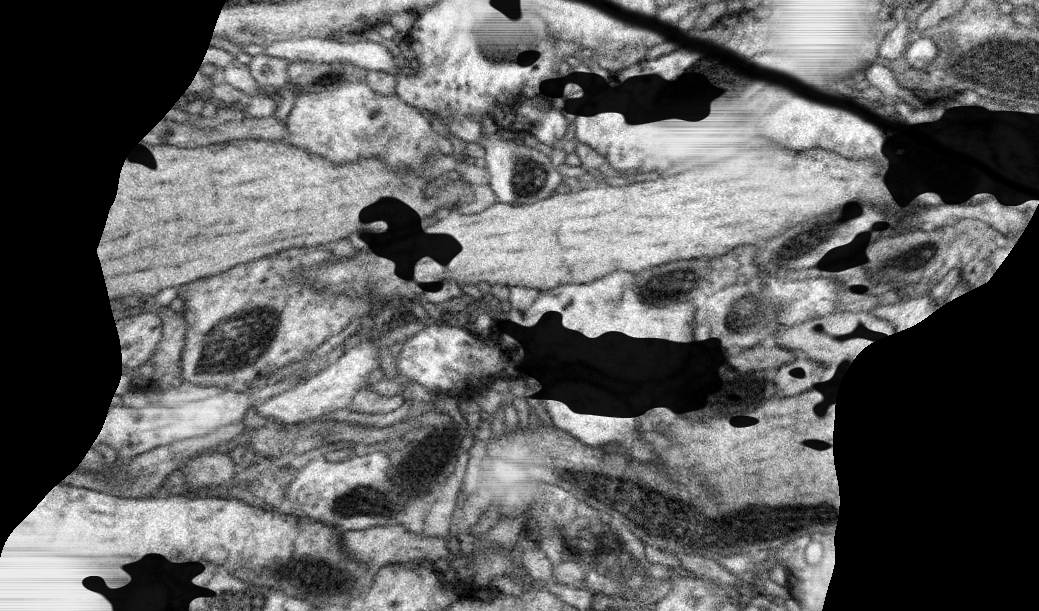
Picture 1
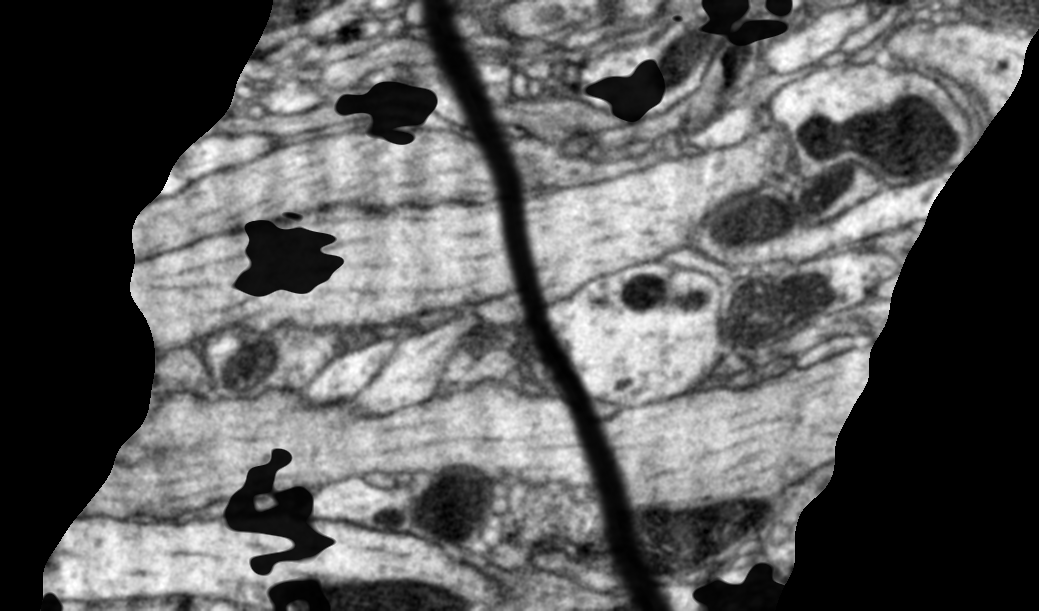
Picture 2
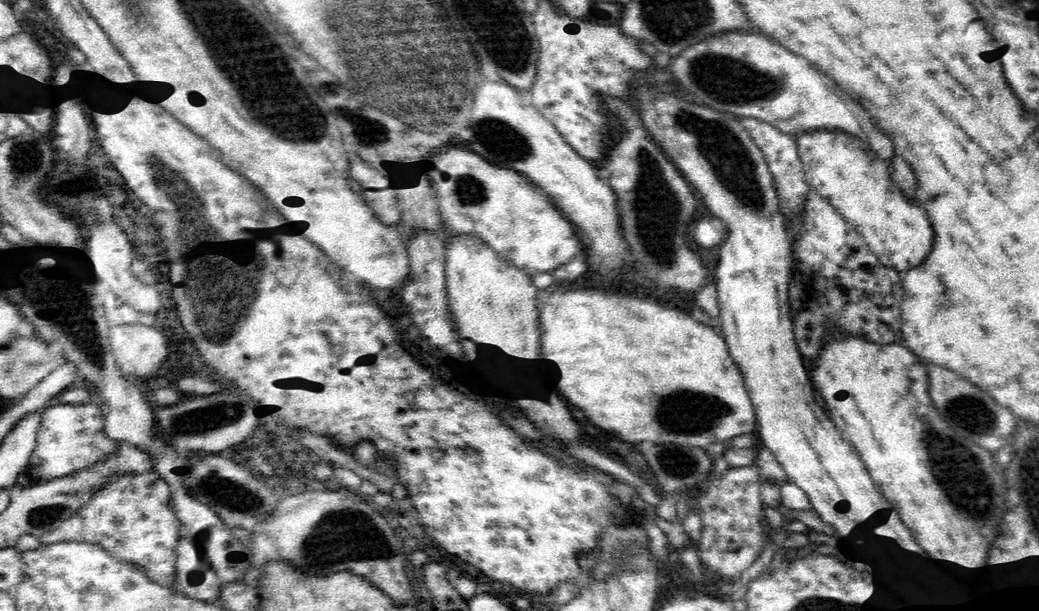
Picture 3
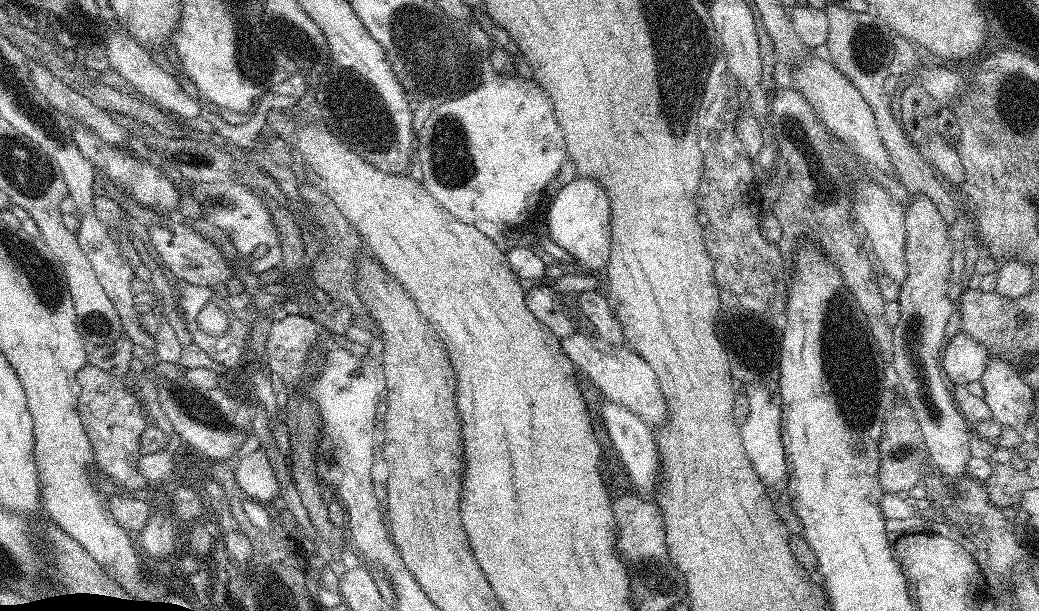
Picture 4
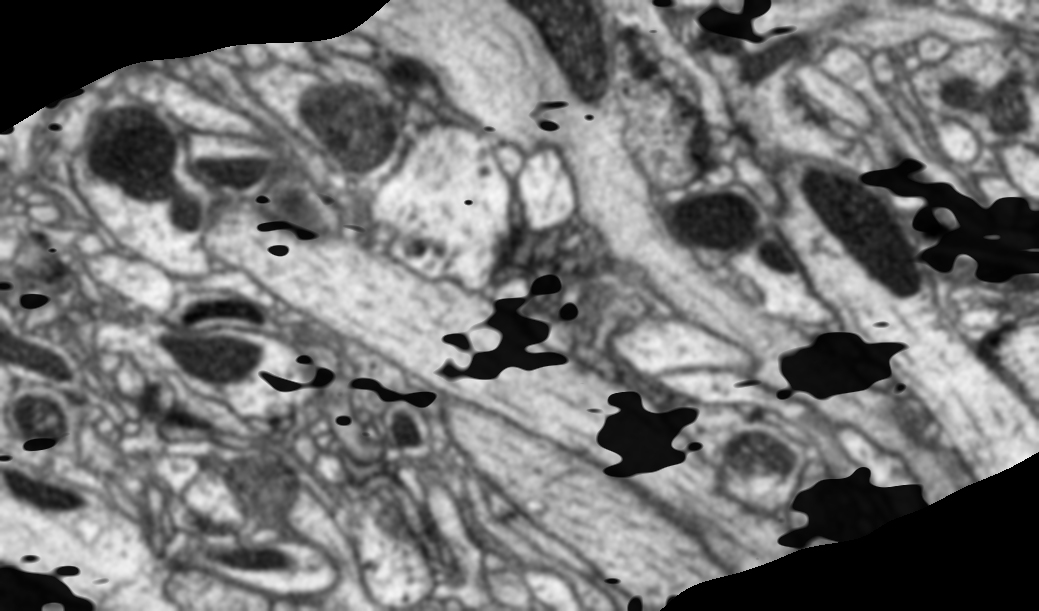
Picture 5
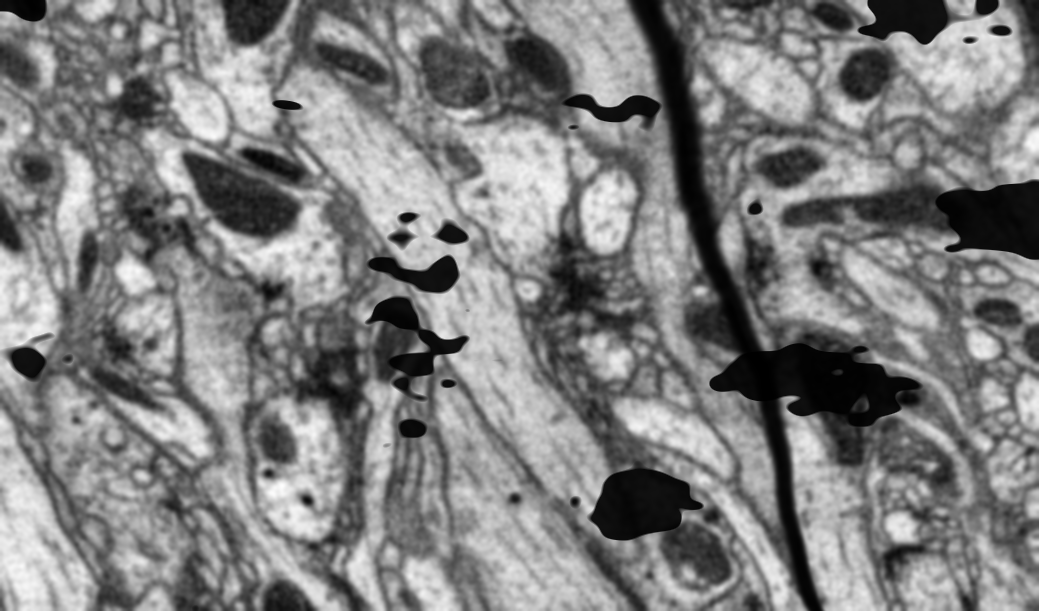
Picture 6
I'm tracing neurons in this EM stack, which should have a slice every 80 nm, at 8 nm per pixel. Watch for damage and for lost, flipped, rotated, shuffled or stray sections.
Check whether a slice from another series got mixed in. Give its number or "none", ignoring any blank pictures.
3

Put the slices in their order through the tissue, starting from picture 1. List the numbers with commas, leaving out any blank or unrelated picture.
1, 6, 5, 2, 4

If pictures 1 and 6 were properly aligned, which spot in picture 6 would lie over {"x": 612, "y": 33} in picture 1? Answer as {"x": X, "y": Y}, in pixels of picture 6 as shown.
{"x": 220, "y": 323}

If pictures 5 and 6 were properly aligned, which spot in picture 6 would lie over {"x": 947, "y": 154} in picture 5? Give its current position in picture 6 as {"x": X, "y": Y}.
{"x": 959, "y": 345}

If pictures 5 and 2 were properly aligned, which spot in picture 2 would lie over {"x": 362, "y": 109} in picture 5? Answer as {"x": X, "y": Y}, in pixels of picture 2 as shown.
{"x": 766, "y": 327}

